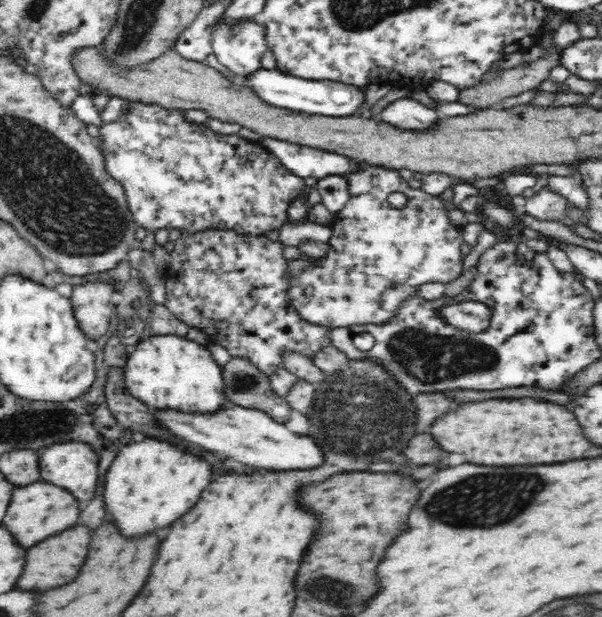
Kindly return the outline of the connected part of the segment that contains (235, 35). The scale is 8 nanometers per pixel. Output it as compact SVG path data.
M259 18L236 24L218 21L212 27L211 45L218 61L245 79L262 69L262 57L269 51Z

